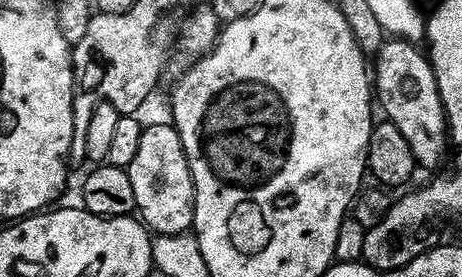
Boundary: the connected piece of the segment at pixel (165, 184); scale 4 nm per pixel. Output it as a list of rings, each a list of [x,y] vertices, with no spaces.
[[[147,124],[137,145],[137,154],[126,168],[133,182],[133,198],[138,219],[143,220],[158,235],[186,233],[195,222],[195,187],[175,125]]]

